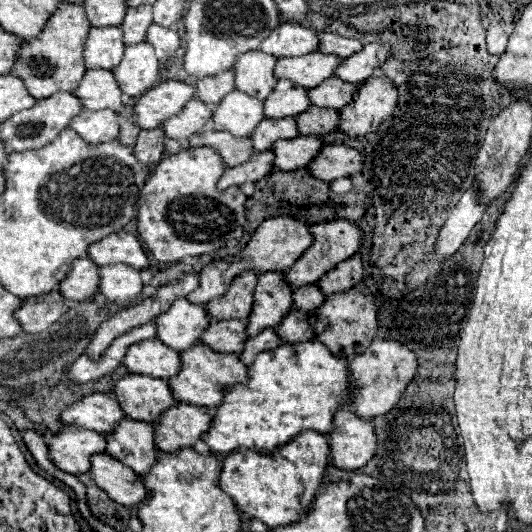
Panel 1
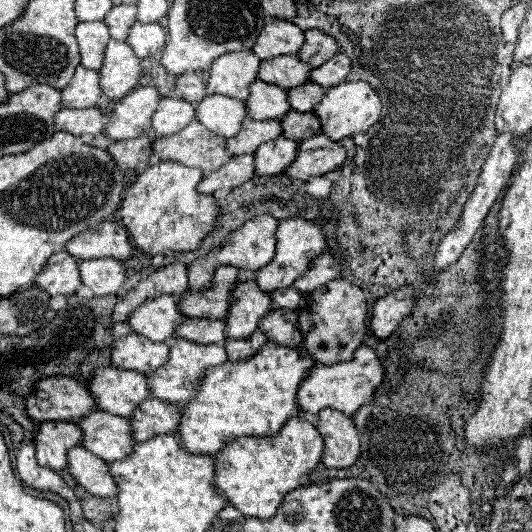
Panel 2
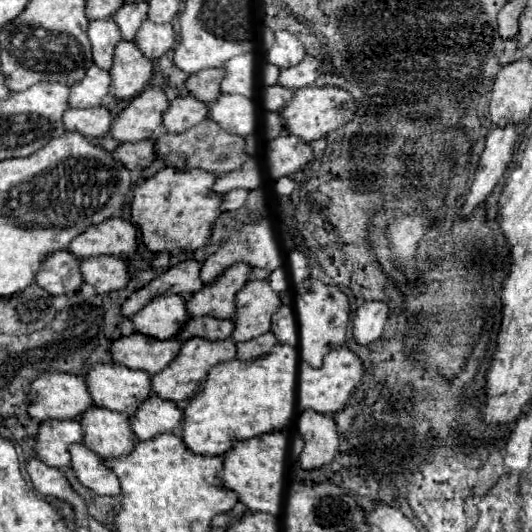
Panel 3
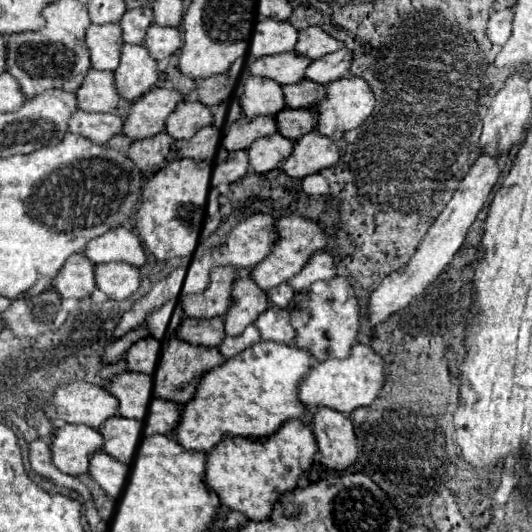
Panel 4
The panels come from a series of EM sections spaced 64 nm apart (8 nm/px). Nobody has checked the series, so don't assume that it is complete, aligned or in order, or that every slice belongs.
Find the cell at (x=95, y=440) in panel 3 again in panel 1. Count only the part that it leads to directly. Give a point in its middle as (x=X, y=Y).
(x=133, y=442)

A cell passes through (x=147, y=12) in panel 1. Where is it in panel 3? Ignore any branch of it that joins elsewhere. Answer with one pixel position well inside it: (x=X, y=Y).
(x=131, y=17)

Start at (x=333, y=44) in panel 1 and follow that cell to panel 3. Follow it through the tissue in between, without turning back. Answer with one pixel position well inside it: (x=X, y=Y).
(x=289, y=51)

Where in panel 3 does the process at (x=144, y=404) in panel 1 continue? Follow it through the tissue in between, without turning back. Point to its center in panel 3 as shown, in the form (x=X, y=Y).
(x=114, y=387)

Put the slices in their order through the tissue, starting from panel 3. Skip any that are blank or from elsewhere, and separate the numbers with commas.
3, 2, 4, 1

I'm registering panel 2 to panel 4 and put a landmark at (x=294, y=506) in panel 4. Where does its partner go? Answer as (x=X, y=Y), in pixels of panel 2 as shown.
(x=300, y=507)

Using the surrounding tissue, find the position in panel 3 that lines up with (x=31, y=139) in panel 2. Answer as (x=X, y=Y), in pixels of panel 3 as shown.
(x=44, y=139)

